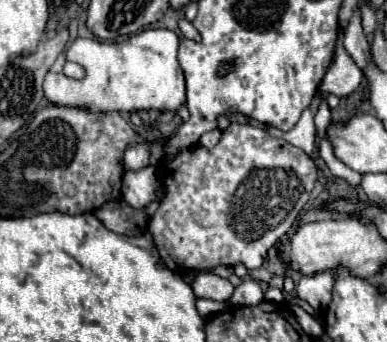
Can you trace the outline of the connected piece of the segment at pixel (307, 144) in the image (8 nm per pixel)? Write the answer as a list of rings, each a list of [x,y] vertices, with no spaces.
[[[317,93],[315,99],[311,101],[311,105],[303,111],[299,123],[291,129],[291,131],[281,131],[273,125],[265,125],[265,131],[273,137],[281,137],[285,141],[289,141],[291,145],[297,145],[299,149],[303,149],[307,155],[311,155],[313,151],[313,143],[315,143],[315,125],[313,125],[313,115],[317,111],[317,105],[321,101],[321,95]]]

